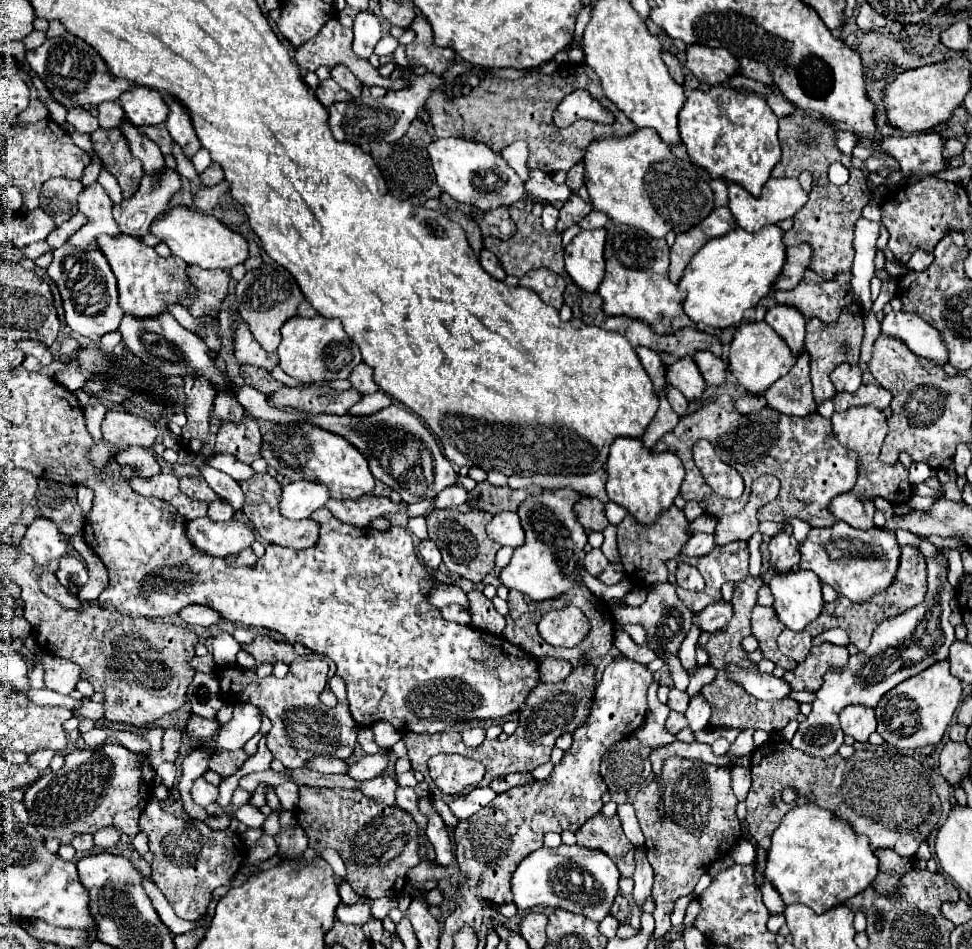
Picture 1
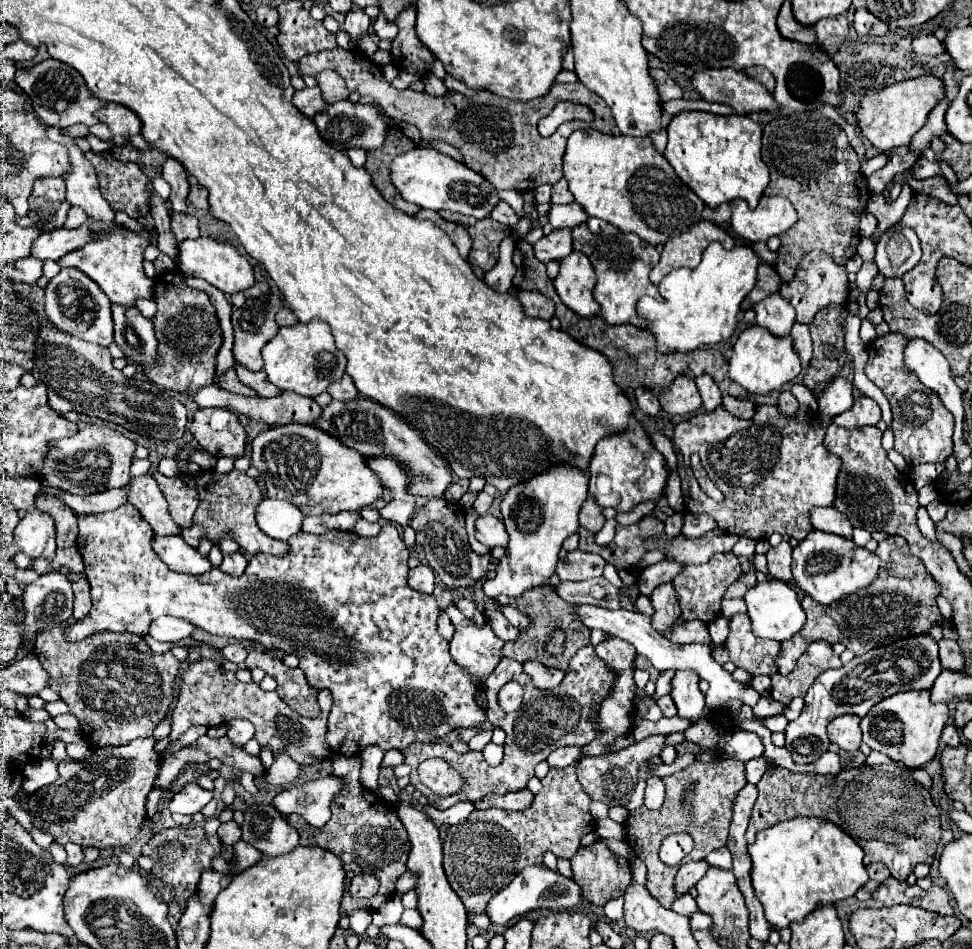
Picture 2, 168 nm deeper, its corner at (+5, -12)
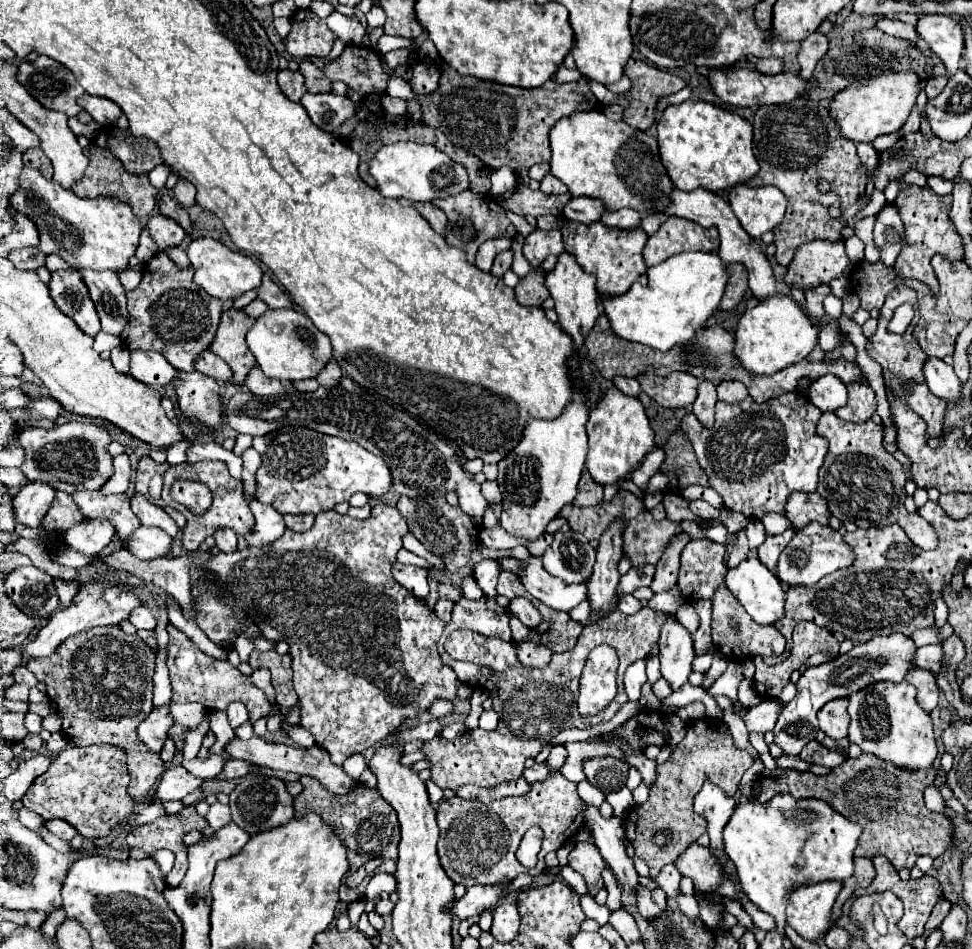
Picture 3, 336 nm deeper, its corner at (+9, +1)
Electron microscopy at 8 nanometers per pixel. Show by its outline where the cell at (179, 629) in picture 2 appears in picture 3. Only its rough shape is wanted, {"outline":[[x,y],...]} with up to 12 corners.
{"outline":[[138,607],[130,623],[138,629],[156,629],[158,621],[152,609]]}

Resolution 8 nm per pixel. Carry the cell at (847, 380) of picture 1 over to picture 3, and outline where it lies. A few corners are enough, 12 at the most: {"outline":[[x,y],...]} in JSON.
{"outline":[[824,375],[808,389],[808,399],[822,411],[848,401],[846,385]]}

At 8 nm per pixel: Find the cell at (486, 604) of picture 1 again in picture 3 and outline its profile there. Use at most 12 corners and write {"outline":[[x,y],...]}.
{"outline":[[440,583],[442,599],[454,603],[462,599],[460,587],[452,583]]}

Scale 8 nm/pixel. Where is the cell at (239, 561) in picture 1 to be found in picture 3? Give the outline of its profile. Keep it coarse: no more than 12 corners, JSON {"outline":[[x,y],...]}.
{"outline":[[230,529],[214,533],[222,553],[234,553],[238,535]]}

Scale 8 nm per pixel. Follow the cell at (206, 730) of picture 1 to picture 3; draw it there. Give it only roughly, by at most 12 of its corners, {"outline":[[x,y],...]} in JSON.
{"outline":[[234,737],[232,759],[258,767],[318,777],[332,793],[346,793],[354,779],[322,747]]}

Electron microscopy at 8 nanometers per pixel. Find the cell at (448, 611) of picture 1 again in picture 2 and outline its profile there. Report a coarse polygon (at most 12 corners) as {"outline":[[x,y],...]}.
{"outline":[[446,612],[438,616],[438,632],[452,640],[454,626]]}

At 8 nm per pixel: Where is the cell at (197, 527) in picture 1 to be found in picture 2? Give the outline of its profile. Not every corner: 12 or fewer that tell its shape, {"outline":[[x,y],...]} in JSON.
{"outline":[[156,536],[152,548],[174,572],[198,576],[208,558],[182,536]]}

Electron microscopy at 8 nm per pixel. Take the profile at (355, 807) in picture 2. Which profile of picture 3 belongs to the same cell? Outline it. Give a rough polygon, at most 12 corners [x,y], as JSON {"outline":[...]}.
{"outline":[[300,777],[296,819],[316,813],[348,849],[350,871],[380,857],[396,871],[400,823],[376,789],[330,793]]}

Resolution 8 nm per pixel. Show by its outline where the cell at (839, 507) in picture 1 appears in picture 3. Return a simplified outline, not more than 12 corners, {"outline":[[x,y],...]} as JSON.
{"outline":[[792,493],[786,517],[796,529],[832,515],[818,493]]}

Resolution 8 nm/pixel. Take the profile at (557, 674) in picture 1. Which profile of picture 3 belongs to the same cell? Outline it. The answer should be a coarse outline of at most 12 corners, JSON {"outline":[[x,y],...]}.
{"outline":[[524,641],[518,659],[524,667],[538,669],[552,661],[544,645]]}

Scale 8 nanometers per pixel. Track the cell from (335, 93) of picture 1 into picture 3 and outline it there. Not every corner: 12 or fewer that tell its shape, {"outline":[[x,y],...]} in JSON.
{"outline":[[280,71],[278,85],[290,101],[306,93],[300,71]]}

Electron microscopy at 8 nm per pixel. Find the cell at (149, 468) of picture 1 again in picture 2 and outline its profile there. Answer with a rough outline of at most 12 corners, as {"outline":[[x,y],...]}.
{"outline":[[150,474],[130,482],[128,502],[156,536],[180,534]]}

